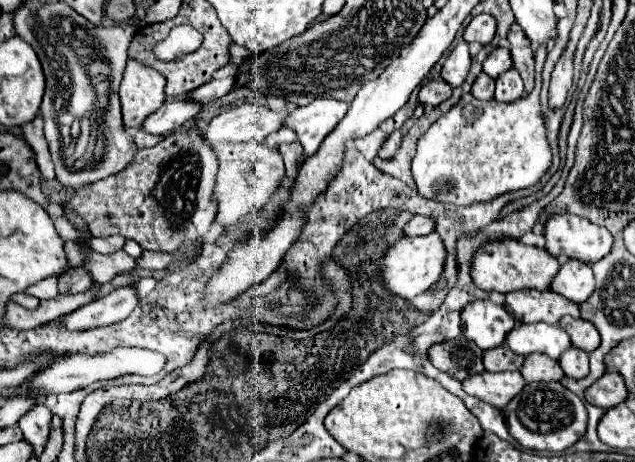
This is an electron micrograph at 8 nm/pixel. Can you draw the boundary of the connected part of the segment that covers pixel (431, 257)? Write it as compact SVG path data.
M432 232L428 236L416 236L416 238L404 236L380 260L382 282L386 284L388 290L392 290L392 294L398 294L398 296L410 300L410 298L426 292L432 284L436 284L440 280L440 274L446 264L446 256L448 256L446 246L444 246L440 234L436 234L436 232Z

